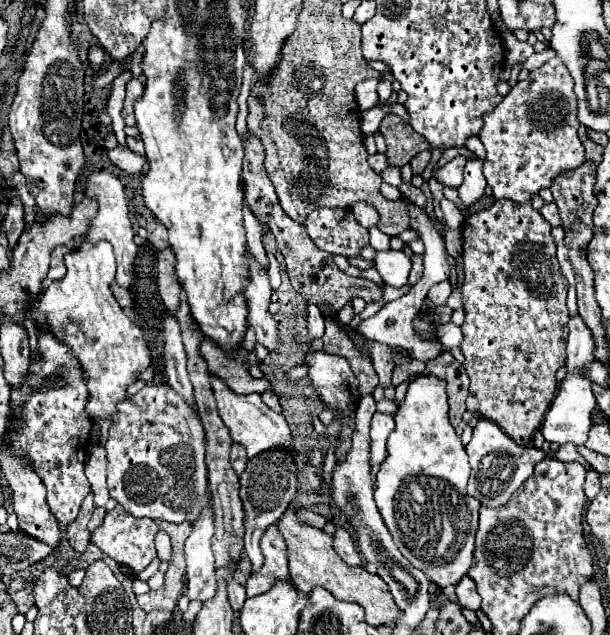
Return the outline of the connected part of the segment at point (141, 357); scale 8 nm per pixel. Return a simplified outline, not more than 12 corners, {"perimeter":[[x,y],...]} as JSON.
{"perimeter":[[84,242],[32,300],[76,352],[86,410],[106,420],[150,366],[110,292],[112,246]]}

